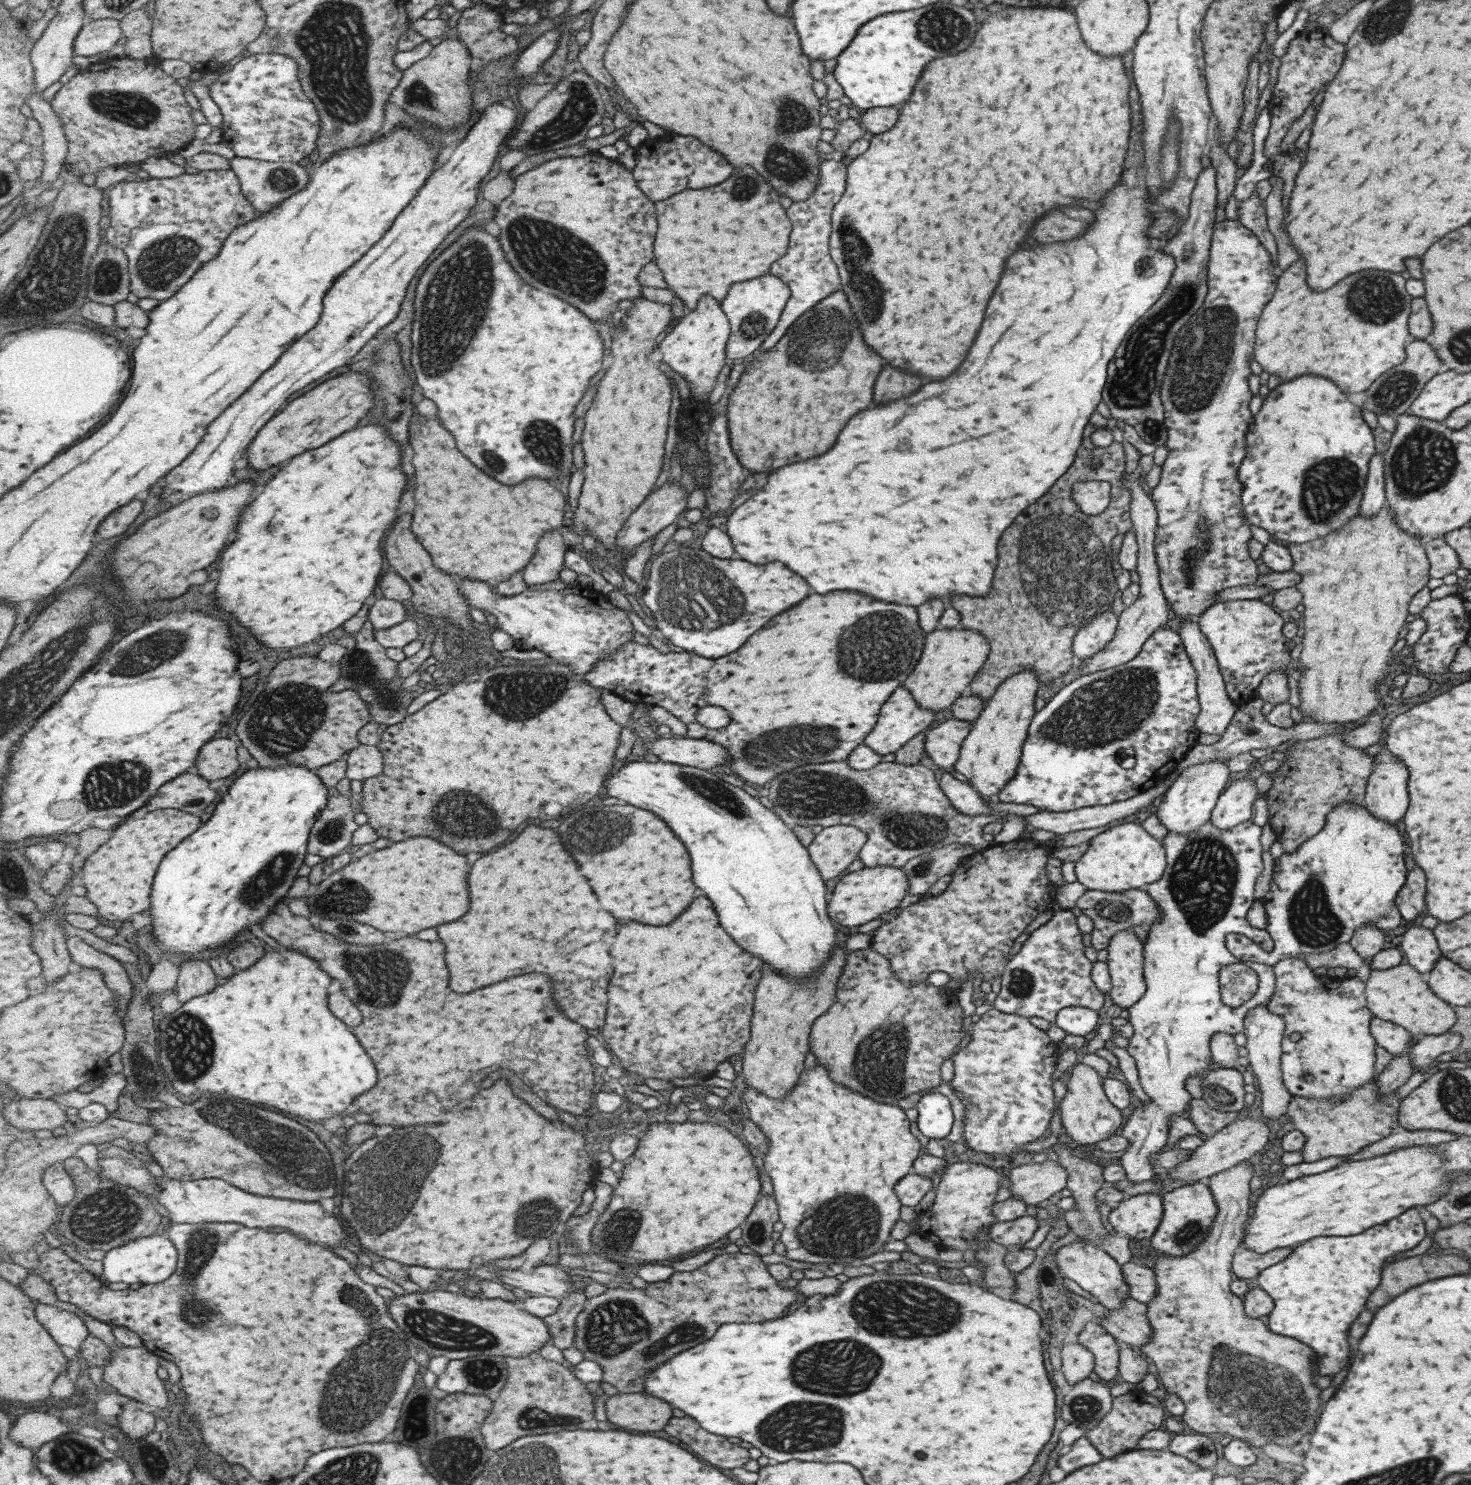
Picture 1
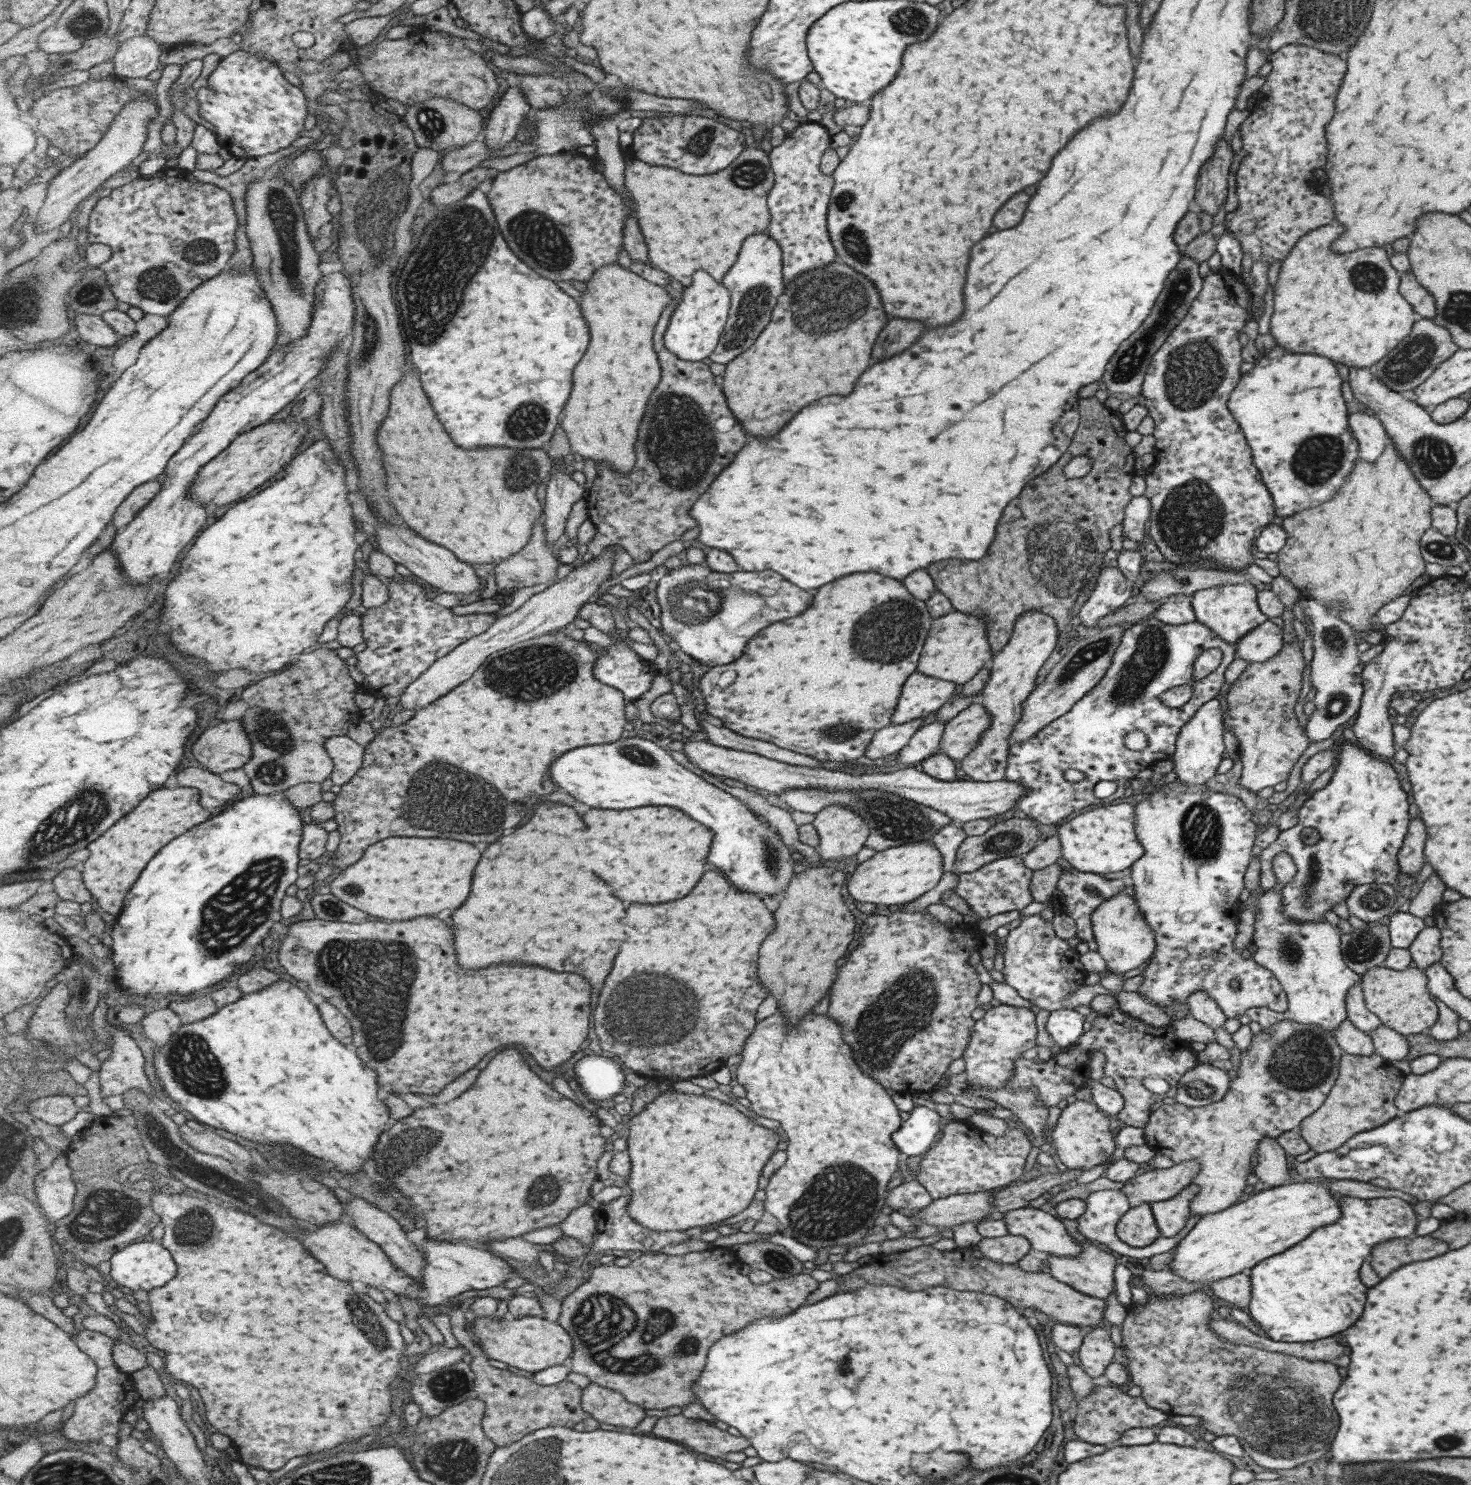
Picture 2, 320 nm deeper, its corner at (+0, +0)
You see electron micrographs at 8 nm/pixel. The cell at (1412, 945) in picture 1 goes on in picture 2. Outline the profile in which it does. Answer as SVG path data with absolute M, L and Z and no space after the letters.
M1396 911L1385 920L1390 938L1390 947L1407 950L1412 938L1423 928L1423 921L1412 914Z

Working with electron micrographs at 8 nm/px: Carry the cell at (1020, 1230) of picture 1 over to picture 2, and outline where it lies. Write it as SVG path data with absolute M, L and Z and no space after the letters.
M1005 1234L997 1238L982 1238L975 1246L983 1258L999 1264L1016 1264L1030 1249L1024 1236Z

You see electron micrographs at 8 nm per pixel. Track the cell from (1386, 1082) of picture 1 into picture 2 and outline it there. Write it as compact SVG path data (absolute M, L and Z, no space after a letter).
M1385 1026L1377 1027L1368 1032L1374 1046L1374 1053L1389 1061L1405 1075L1410 1072L1409 1060L1404 1060L1408 1051L1408 1042L1405 1035L1397 1034Z

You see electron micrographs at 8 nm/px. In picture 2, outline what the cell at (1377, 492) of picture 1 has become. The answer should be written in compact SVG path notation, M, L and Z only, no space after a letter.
M1349 413L1347 424L1353 438L1358 442L1357 460L1373 462L1390 441L1383 426L1373 414Z

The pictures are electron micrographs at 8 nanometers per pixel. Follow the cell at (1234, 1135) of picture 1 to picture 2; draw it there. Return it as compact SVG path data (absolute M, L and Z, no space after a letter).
M1184 1160L1165 1169L1144 1169L1126 1180L1120 1191L1127 1197L1130 1208L1141 1203L1167 1200L1192 1182L1199 1167L1196 1160Z

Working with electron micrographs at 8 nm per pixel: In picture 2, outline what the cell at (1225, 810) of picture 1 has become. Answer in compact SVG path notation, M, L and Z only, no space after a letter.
M1295 637L1289 644L1283 643L1271 659L1246 663L1222 699L1226 704L1226 711L1221 714L1222 728L1228 728L1237 741L1242 766L1239 784L1249 792L1285 781L1293 764L1309 744L1293 711L1303 678L1301 645Z

